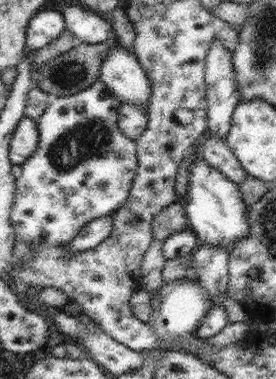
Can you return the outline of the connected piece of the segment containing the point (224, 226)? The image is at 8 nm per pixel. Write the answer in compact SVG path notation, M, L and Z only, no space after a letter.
M198 154L190 166L188 191L181 198L185 203L188 225L194 231L201 244L230 247L234 241L248 235L249 224L246 218L246 204L239 186L232 182L220 170L213 168Z

